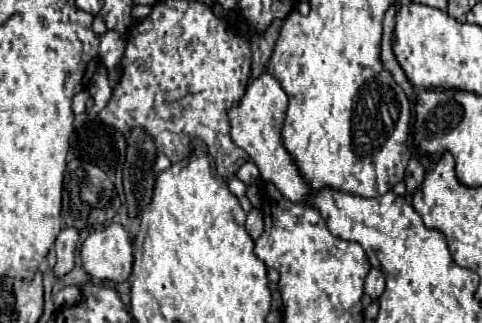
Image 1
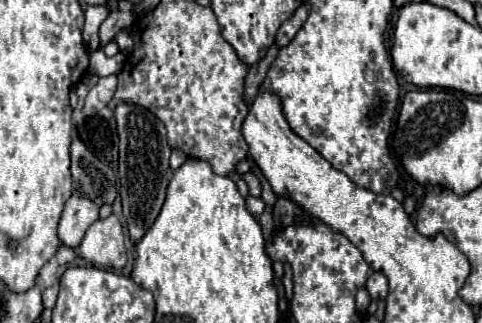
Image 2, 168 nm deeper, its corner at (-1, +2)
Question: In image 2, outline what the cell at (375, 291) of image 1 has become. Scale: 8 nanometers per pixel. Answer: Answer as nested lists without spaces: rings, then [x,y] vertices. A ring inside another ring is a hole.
[[[373,272],[365,284],[373,300],[383,300],[387,296],[387,278],[381,272]]]

